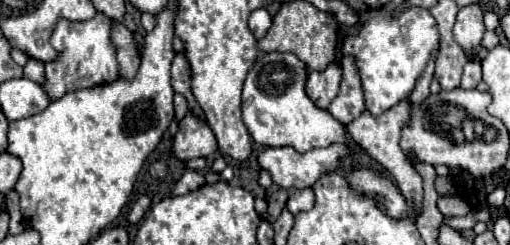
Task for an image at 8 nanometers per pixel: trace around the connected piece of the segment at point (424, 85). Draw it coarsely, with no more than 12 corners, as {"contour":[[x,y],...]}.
{"contour":[[429,61],[421,81],[410,97],[419,105],[431,94],[433,61]]}

